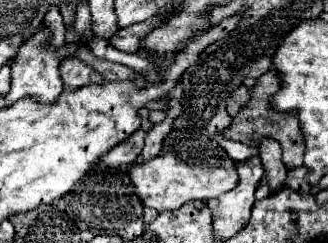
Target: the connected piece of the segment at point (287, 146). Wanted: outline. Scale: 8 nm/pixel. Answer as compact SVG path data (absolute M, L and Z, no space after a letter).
M268 71L266 75L256 79L256 85L250 89L250 103L246 103L246 107L242 107L242 111L238 111L238 115L232 119L230 127L226 127L226 131L222 131L220 135L224 135L226 139L232 141L240 141L248 147L260 143L262 139L274 139L280 143L282 147L282 163L286 165L286 169L296 169L302 165L302 157L304 157L304 137L302 131L298 127L298 119L296 115L290 113L278 113L270 109L268 99L280 89L280 81L278 75L274 71Z

